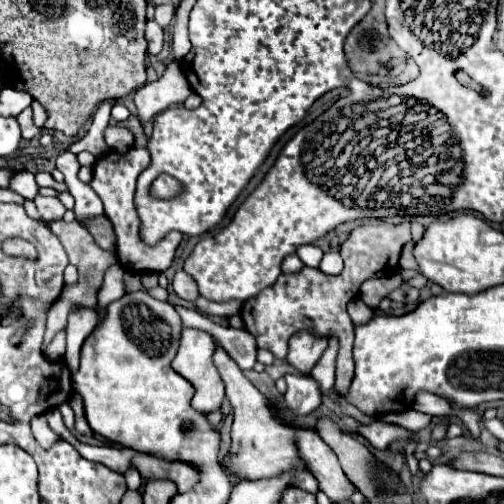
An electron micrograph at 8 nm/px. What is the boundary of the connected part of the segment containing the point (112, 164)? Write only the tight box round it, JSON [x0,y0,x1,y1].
[91,147,183,273]

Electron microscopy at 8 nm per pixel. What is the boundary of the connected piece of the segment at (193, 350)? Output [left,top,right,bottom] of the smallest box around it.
[173,329,225,413]

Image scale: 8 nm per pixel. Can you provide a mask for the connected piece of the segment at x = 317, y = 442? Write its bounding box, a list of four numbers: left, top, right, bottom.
[299,429,355,503]

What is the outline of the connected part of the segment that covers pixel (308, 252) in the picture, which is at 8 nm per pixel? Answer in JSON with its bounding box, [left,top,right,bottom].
[297,245,323,267]

